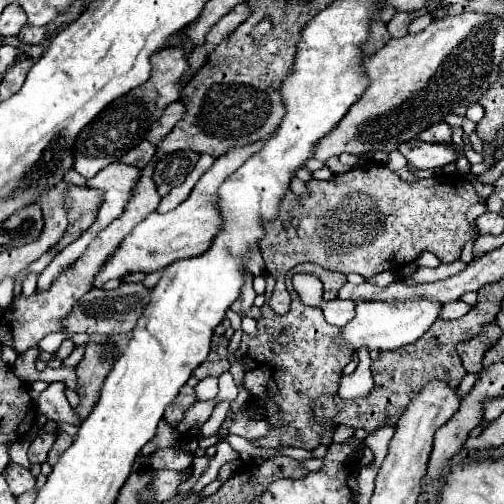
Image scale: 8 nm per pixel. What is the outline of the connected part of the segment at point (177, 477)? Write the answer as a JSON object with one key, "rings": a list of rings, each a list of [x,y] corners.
{"rings":[[[193,468],[187,470],[157,470],[157,478],[151,482],[157,500],[165,502],[177,496],[177,488],[193,476]]]}

